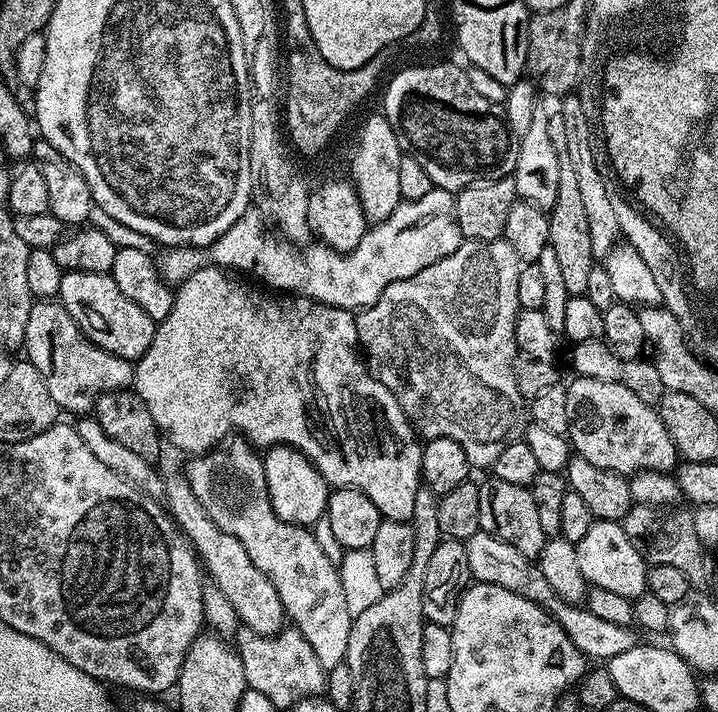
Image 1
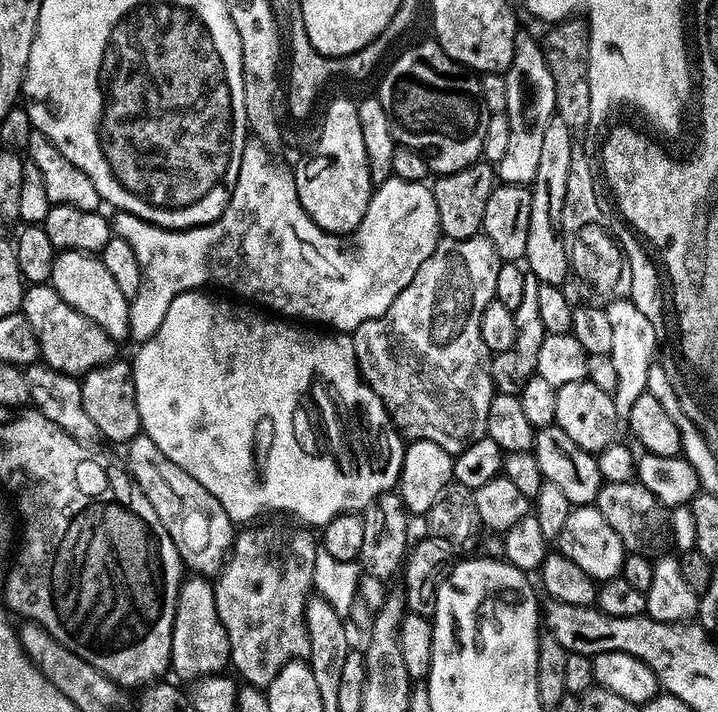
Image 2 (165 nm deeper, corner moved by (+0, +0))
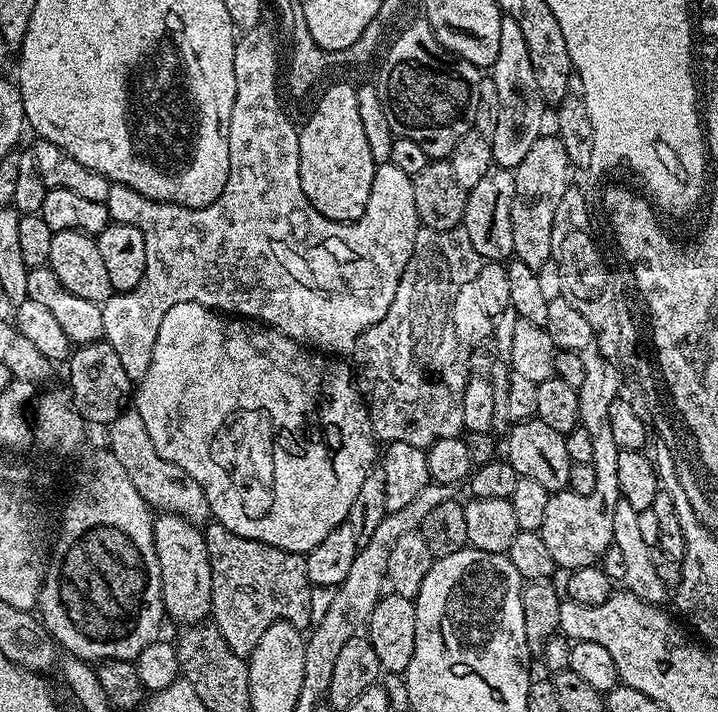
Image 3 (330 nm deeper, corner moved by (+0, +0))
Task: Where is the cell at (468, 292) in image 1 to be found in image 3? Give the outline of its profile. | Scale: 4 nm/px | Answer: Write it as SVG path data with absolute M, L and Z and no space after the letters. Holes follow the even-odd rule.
M422 226L418 230L410 262L406 262L406 270L402 270L390 310L374 327L360 335L356 349L350 353L351 359L356 359L354 384L368 410L368 421L377 441L388 444L410 442L410 446L427 450L438 438L460 436L465 431L462 394L470 378L468 352L454 334L450 309L458 290L475 281L481 263L478 250L470 246L470 238L462 226L450 230Z

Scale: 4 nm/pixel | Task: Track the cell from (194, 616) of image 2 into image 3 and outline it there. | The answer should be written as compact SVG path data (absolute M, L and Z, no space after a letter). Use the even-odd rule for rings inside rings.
M173 512L157 515L152 522L154 530L154 550L158 554L158 566L162 578L162 598L167 619L179 626L191 626L209 619L212 611L212 587L210 586L210 558L206 554L204 533L186 518L176 516Z

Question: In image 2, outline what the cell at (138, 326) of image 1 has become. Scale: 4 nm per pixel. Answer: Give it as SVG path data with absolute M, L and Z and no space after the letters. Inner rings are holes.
M57 251L50 283L52 289L67 304L74 306L74 310L78 310L78 314L90 318L90 322L94 322L94 326L102 326L102 330L106 330L106 334L110 334L112 340L123 342L123 340L129 339L130 310L128 305L130 297L122 294L122 290L118 290L113 276L110 275L110 270L106 270L99 255L91 252Z

